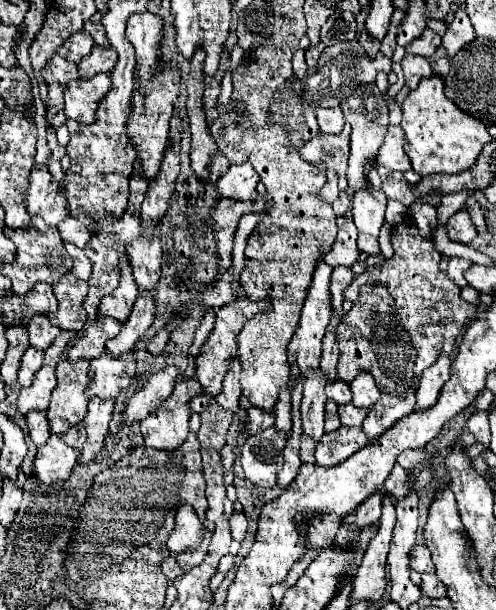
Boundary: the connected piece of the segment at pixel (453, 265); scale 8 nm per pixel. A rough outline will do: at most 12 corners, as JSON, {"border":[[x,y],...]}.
{"border":[[451,257],[449,261],[449,277],[459,285],[465,287],[463,273],[473,263]]}

